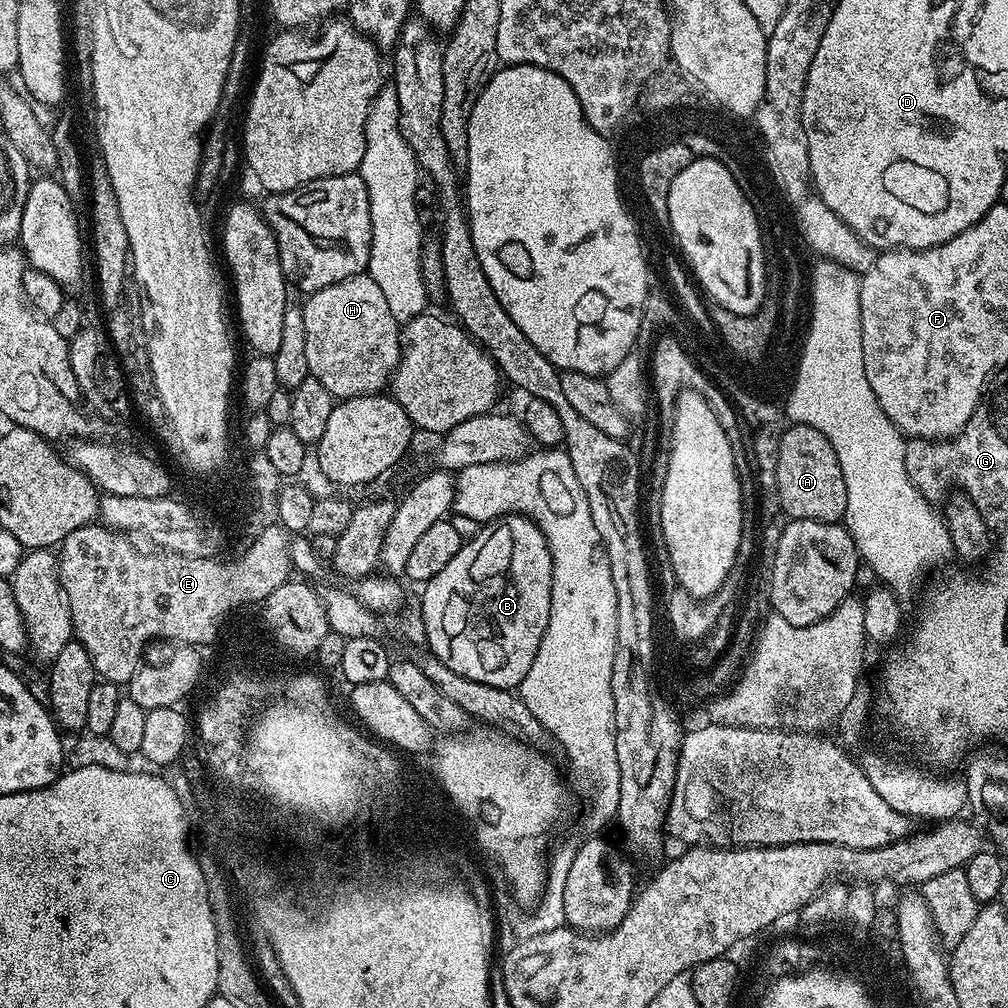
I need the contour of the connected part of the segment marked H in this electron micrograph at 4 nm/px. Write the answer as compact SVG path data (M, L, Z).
M366 274L351 276L311 293L305 300L302 307L309 376L322 382L337 401L383 393L400 365L402 328L390 314L378 282Z

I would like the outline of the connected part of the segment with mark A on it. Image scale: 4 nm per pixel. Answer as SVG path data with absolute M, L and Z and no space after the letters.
M796 422L783 429L778 446L777 480L781 513L788 520L813 520L823 524L843 521L846 478L842 478L842 466L838 454L834 454L834 446L830 446L819 428Z

